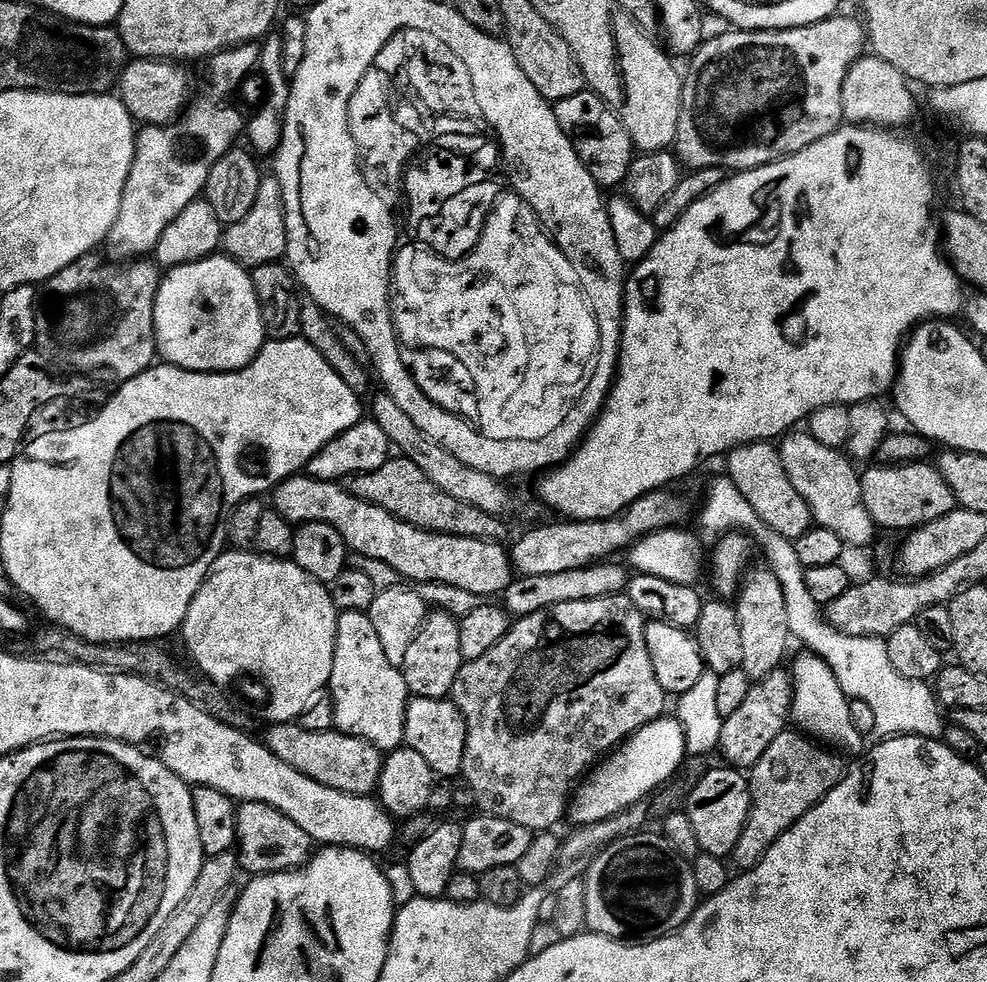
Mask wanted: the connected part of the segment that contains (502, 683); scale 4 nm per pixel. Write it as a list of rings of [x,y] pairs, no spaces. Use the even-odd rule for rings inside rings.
[[[621,594],[593,600],[562,602],[562,606],[550,606],[546,610],[538,610],[538,614],[519,617],[506,638],[498,642],[498,646],[486,650],[482,658],[474,658],[462,666],[452,687],[450,699],[458,706],[458,710],[462,710],[462,718],[466,718],[468,733],[462,780],[465,780],[464,784],[474,804],[480,807],[477,809],[485,816],[497,816],[506,822],[518,822],[518,826],[526,826],[534,834],[539,834],[555,829],[555,824],[560,819],[565,819],[574,789],[599,761],[619,748],[628,737],[642,730],[642,726],[665,715],[666,693],[662,686],[658,686],[658,674],[654,674],[654,662],[650,662],[650,650],[646,646],[646,617],[636,609],[634,602],[628,600],[627,595]]]

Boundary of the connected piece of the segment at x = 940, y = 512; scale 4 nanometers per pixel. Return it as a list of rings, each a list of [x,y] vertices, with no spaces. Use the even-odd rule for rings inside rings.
[[[913,462],[895,466],[879,466],[866,471],[860,477],[862,502],[875,522],[877,529],[893,528],[899,534],[934,522],[958,507],[954,490],[942,478],[939,467],[928,462]]]

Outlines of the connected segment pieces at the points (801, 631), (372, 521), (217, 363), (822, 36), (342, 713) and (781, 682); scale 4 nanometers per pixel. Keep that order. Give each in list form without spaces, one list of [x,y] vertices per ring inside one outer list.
[[[776,536],[773,541],[773,544],[765,546],[764,552],[772,559],[770,567],[785,592],[791,635],[796,640],[800,639],[807,651],[820,656],[826,666],[834,670],[834,678],[838,678],[838,686],[842,686],[849,700],[861,700],[874,710],[877,737],[924,736],[927,740],[940,740],[944,735],[946,716],[943,716],[945,713],[935,691],[923,680],[902,678],[902,674],[898,674],[890,663],[888,645],[881,637],[842,634],[829,624],[822,605],[814,602],[810,589],[806,587],[805,568],[798,558],[795,543],[781,536]]]
[[[297,474],[283,480],[271,493],[270,499],[271,507],[293,526],[314,522],[334,526],[355,555],[380,559],[392,566],[405,581],[420,586],[445,583],[485,598],[496,598],[509,588],[514,579],[512,557],[503,543],[415,528],[362,498],[354,498],[339,483],[330,480],[315,480],[310,475]]]
[[[227,254],[207,256],[198,262],[171,269],[161,279],[156,295],[154,326],[159,355],[172,367],[185,368],[188,372],[237,372],[251,364],[266,343],[252,273]]]
[[[837,14],[829,16],[827,20],[811,24],[805,28],[783,28],[777,32],[746,32],[743,30],[727,30],[721,36],[705,39],[691,57],[688,72],[683,77],[684,89],[682,90],[682,110],[678,114],[678,130],[674,151],[677,160],[685,169],[698,168],[722,168],[733,173],[747,172],[750,168],[761,168],[767,164],[773,164],[776,160],[784,160],[795,152],[806,150],[814,142],[821,140],[823,136],[829,136],[837,132],[845,123],[842,110],[842,86],[846,82],[848,69],[855,60],[859,60],[866,52],[866,28],[859,19],[852,16]]]
[[[340,612],[336,621],[338,630],[334,646],[334,670],[330,674],[327,687],[327,691],[332,694],[335,727],[348,736],[357,736],[370,742],[381,753],[392,752],[404,744],[406,710],[410,699],[404,673],[386,658],[386,653],[382,651],[382,642],[378,642],[378,634],[374,630],[374,622],[370,622],[367,612]]]
[[[781,670],[766,678],[755,681],[742,707],[734,714],[724,717],[722,738],[718,749],[719,755],[724,755],[729,765],[741,770],[751,770],[770,750],[770,742],[778,738],[789,727],[792,715],[792,673]]]

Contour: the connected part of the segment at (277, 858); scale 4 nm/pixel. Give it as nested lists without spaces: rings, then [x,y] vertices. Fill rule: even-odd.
[[[262,802],[241,803],[236,810],[236,843],[238,845],[238,864],[253,877],[271,876],[273,872],[291,872],[303,868],[314,855],[314,841],[298,822],[290,822],[286,814],[274,810],[274,806],[266,806]]]

